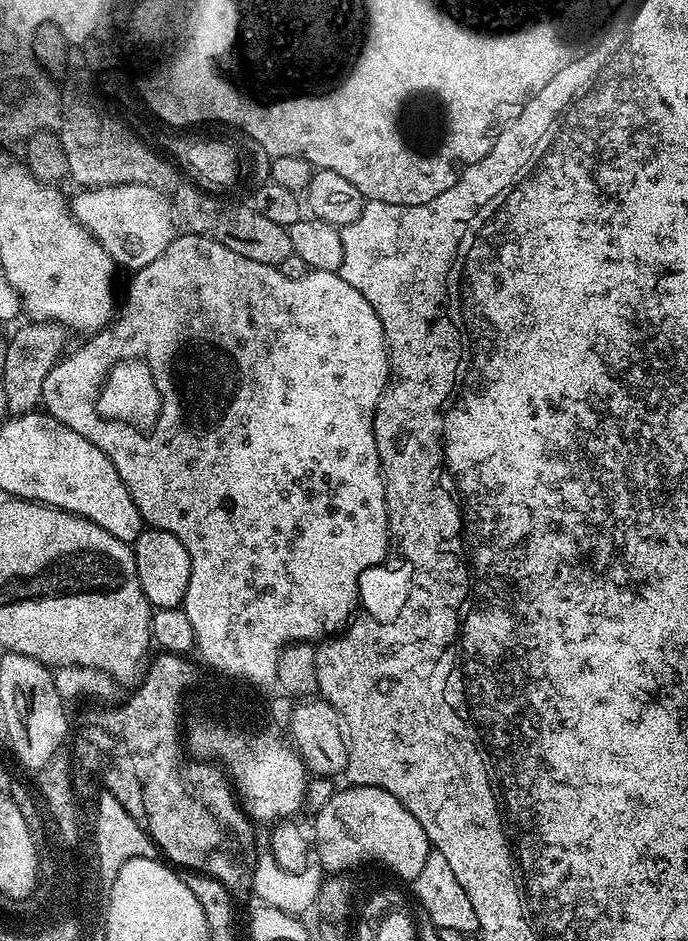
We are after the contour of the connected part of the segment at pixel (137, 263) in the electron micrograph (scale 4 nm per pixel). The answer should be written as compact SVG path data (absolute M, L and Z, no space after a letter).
M109 182L105 188L80 190L76 197L71 197L70 203L77 220L121 269L135 270L154 262L178 235L173 201L158 188Z

